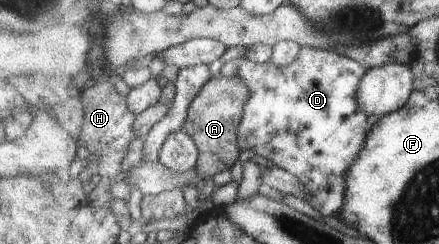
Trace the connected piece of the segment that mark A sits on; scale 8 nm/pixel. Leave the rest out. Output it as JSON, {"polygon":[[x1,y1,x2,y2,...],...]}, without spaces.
{"polygon":[[216,75,204,85,200,94,190,103,183,130,194,138,194,142,197,142,200,156,194,170,201,181,230,170,238,162,242,149,237,130,244,118,244,110,246,110,246,102,250,100,250,94,252,94,250,87,242,78,236,75,225,78]]}

